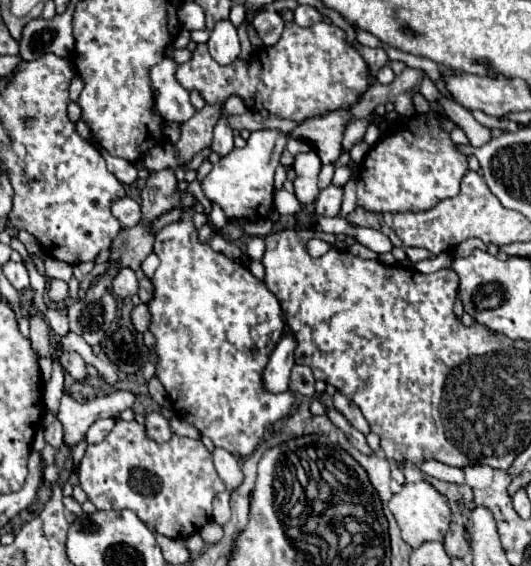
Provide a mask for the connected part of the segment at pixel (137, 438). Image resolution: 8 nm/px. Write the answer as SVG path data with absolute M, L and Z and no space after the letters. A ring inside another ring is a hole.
M115 420L115 428L103 442L87 446L77 474L81 480L81 488L97 510L129 508L145 524L151 524L157 534L163 534L167 538L189 538L201 526L205 526L211 520L213 498L225 490L225 484L217 476L217 470L213 466L211 452L201 444L201 440L173 436L169 442L157 444L147 436L145 426L137 420Z

